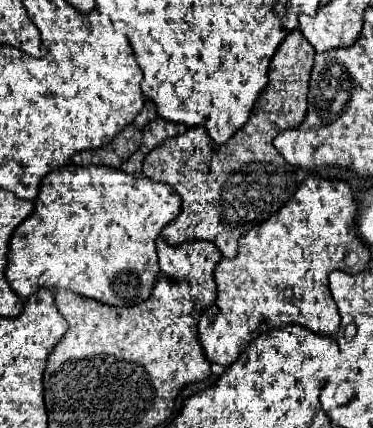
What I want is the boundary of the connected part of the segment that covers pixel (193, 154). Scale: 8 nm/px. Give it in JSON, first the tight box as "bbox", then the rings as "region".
{"bbox":[143,31,313,259],"region":[[[291,31],[269,65],[269,85],[257,99],[249,121],[225,145],[217,147],[205,127],[191,127],[179,137],[165,139],[145,157],[143,175],[171,185],[183,203],[181,213],[163,229],[169,245],[203,239],[215,243],[223,257],[233,259],[239,237],[267,221],[293,197],[297,191],[295,171],[289,171],[293,167],[277,153],[273,139],[305,119],[313,55],[313,47],[301,31]]]}

